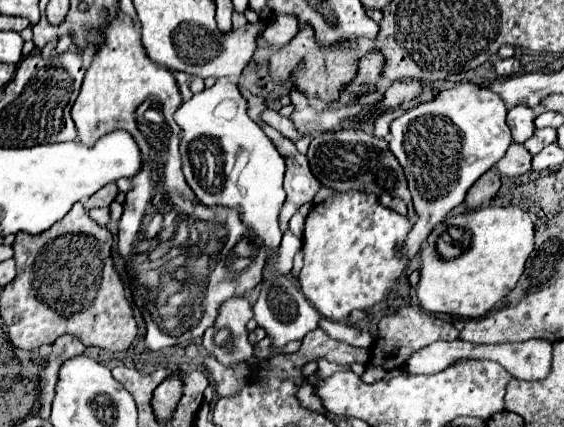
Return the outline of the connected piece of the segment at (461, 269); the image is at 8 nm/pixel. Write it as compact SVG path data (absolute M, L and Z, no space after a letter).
M477 208L463 216L449 216L439 222L429 236L427 248L421 252L421 280L417 298L423 310L433 314L453 314L463 318L481 318L495 308L517 284L525 270L525 262L533 250L533 222L521 208Z

